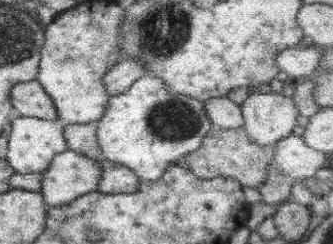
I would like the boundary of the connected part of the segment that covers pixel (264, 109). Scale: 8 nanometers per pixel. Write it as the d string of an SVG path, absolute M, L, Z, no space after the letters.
M253 90L240 107L248 140L258 146L274 146L298 125L292 99L282 92Z

